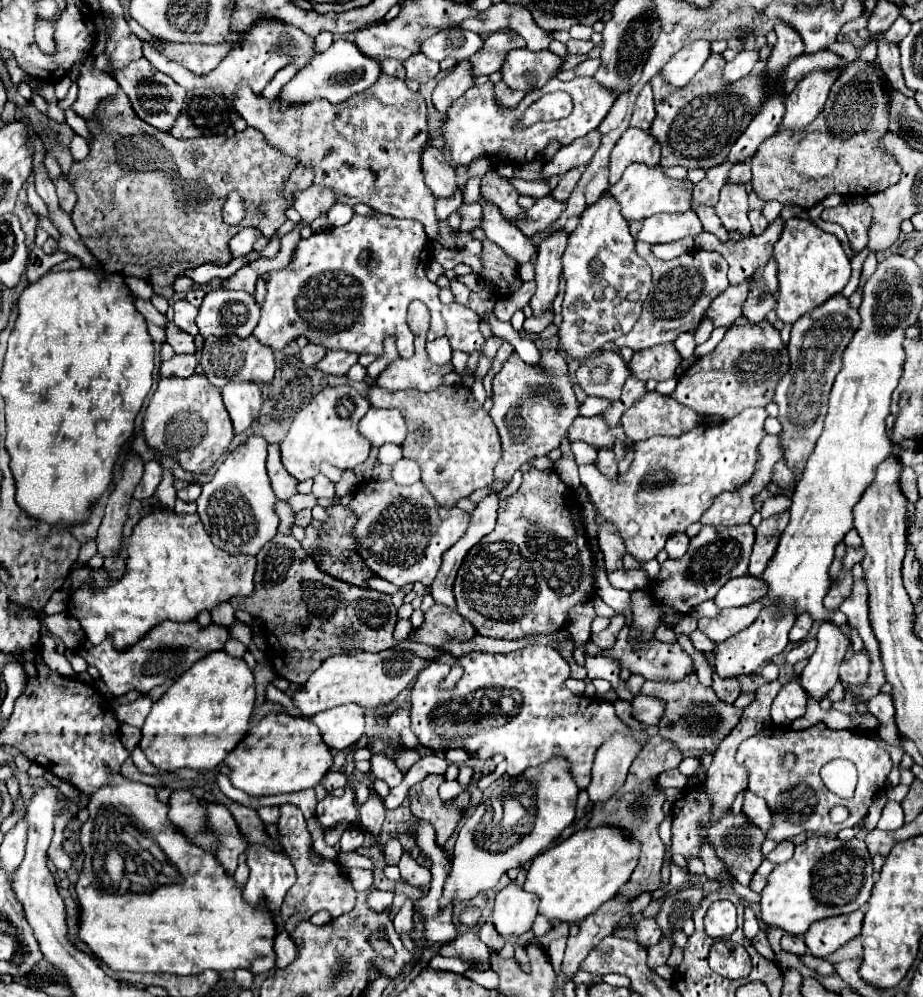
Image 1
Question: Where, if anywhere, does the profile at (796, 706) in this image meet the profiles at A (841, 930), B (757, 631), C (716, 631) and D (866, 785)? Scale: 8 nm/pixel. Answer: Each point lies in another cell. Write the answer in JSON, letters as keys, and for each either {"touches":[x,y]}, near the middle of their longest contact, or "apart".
{"A":"apart","B":"apart","C":"apart","D":{"touches":[781,726]}}

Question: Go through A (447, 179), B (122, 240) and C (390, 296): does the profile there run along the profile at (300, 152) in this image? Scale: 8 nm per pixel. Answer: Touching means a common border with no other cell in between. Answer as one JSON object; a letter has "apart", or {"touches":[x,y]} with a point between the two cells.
{"A":{"touches":[423,174]},"B":{"touches":[272,145]},"C":{"touches":[408,218]}}

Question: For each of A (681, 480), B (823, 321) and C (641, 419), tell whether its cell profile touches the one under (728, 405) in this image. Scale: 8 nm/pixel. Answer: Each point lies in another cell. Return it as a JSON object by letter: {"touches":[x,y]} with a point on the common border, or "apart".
{"A":{"touches":[741,411]},"B":{"touches":[786,371]},"C":{"touches":[685,405]}}

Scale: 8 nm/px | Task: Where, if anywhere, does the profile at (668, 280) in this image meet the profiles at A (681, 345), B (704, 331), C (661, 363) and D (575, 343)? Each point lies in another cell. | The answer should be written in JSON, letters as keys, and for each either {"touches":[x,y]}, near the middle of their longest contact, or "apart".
{"A":{"touches":[682,333]},"B":{"touches":[699,322]},"C":{"touches":[654,345]},"D":{"touches":[648,291]}}

